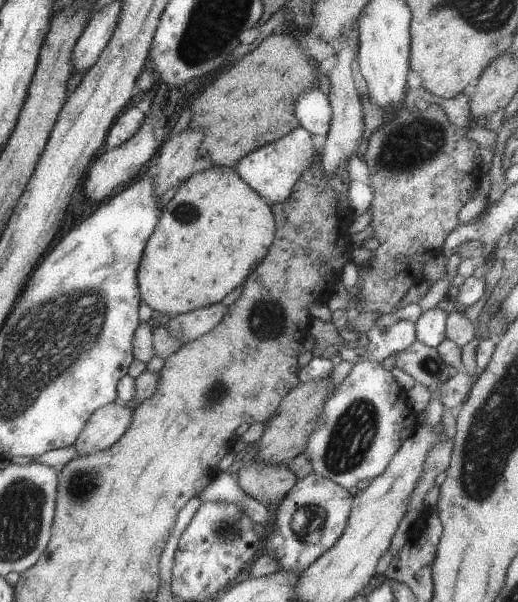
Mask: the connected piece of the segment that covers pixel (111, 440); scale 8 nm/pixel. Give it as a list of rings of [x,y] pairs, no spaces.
[[[115,402],[98,407],[75,440],[78,454],[92,454],[111,447],[132,424],[133,412]]]

